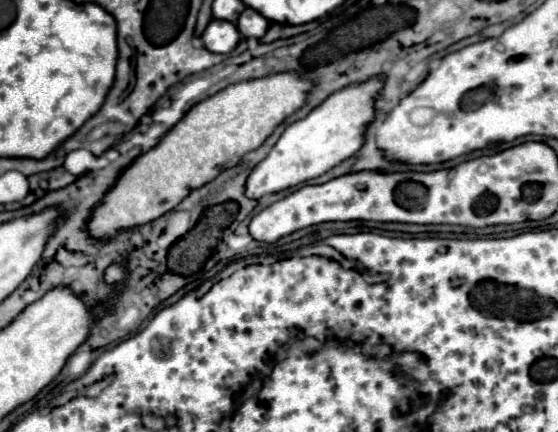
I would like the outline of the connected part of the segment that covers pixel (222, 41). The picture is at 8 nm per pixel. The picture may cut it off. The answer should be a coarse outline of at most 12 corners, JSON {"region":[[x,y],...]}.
{"region":[[214,18],[202,40],[210,52],[230,54],[240,42],[232,22]]}

